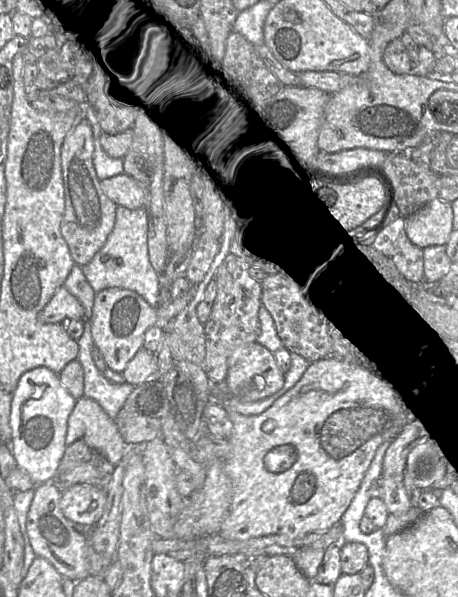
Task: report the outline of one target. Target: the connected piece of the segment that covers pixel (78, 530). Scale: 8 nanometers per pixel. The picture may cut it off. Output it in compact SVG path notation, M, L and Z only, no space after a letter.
M51 482L35 485L26 520L27 533L35 554L50 562L63 578L74 581L86 578L89 576L87 546L90 544L93 527L75 523L63 515L60 509L62 493Z

